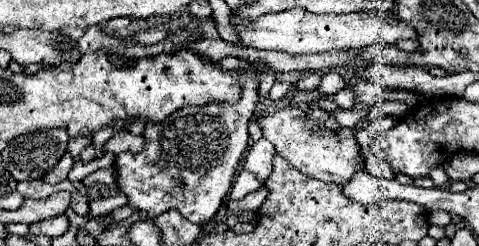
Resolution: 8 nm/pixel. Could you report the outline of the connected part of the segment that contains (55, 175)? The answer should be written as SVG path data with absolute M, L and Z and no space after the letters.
M66 152L66 154L62 156L62 160L56 164L56 168L52 168L50 174L44 174L42 180L48 182L48 184L58 184L58 182L66 180L66 176L68 176L68 172L70 172L72 166L74 166L74 158Z

